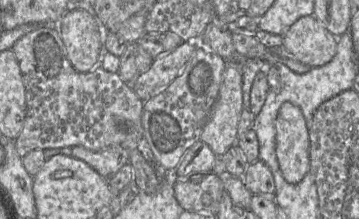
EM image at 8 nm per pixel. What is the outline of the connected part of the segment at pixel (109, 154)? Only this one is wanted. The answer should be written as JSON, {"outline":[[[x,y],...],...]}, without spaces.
{"outline":[[[74,146],[71,156],[87,163],[106,180],[110,180],[129,162],[128,152],[121,146],[111,146],[102,151],[92,151],[82,146]]]}

